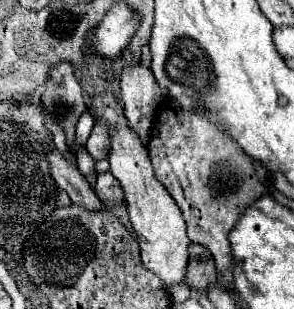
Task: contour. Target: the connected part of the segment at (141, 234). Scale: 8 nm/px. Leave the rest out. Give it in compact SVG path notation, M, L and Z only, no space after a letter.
M113 93L95 95L91 101L91 113L95 115L97 121L105 121L105 125L109 127L111 149L107 159L111 163L111 173L121 183L125 195L125 207L141 249L143 265L155 275L159 275L165 283L181 283L189 259L189 251L187 251L189 239L185 233L185 219L179 207L155 177L147 147L143 145L141 137L129 127L129 121L119 105L119 99Z

